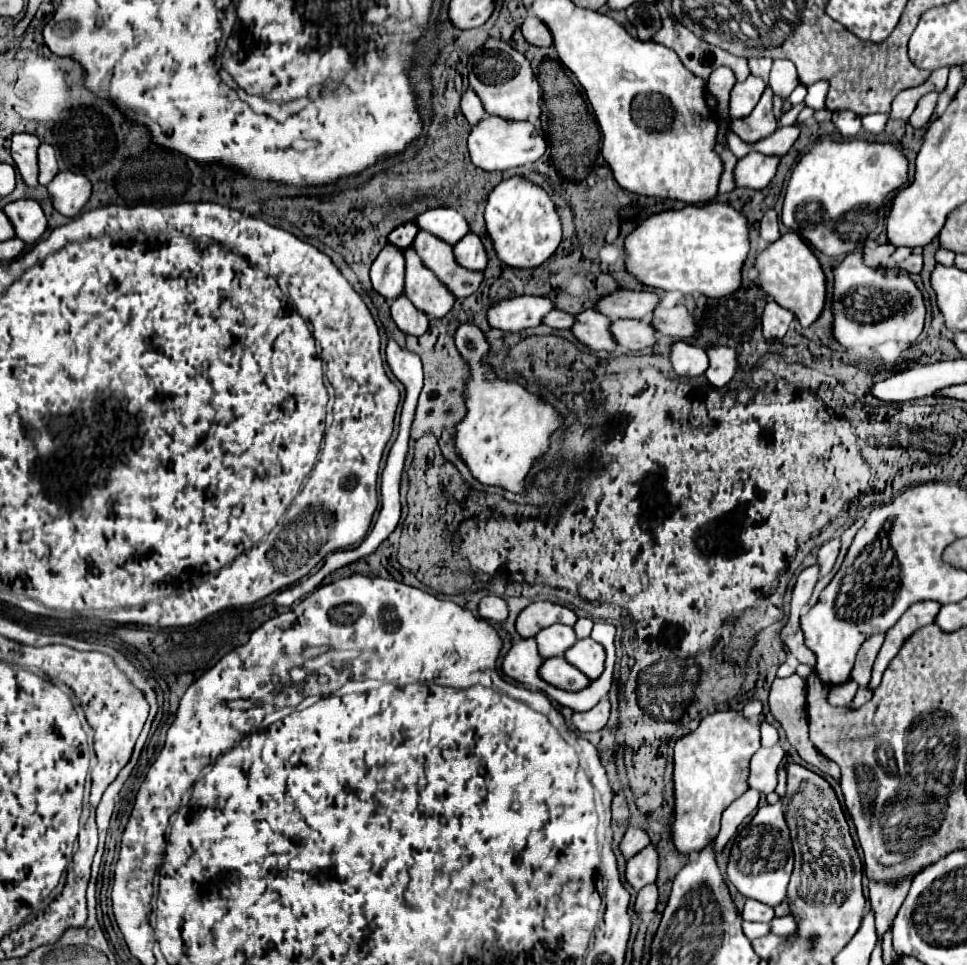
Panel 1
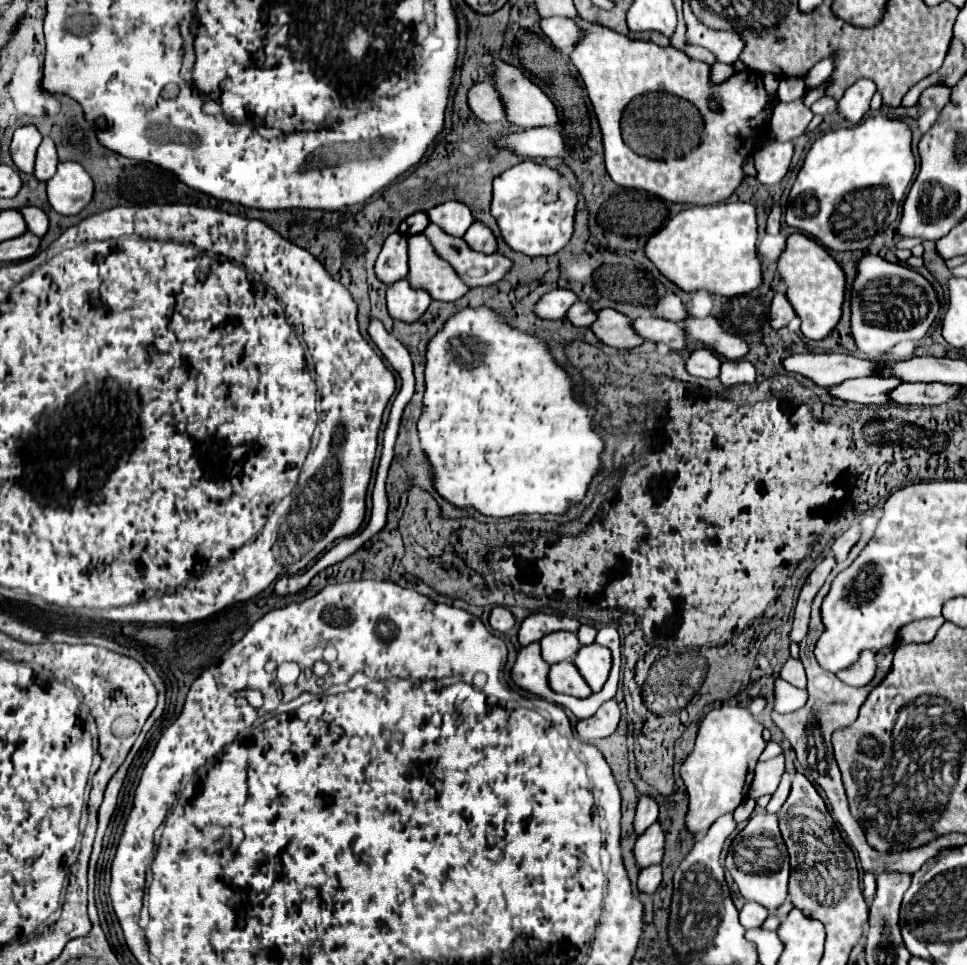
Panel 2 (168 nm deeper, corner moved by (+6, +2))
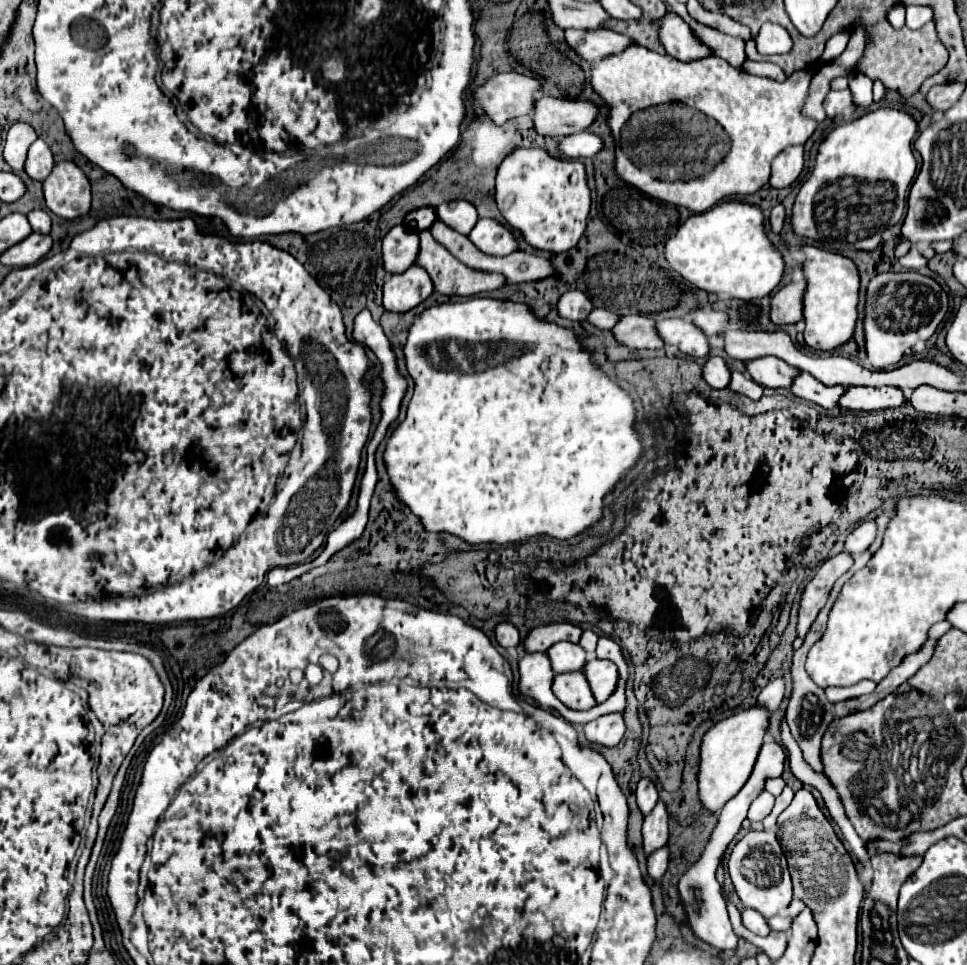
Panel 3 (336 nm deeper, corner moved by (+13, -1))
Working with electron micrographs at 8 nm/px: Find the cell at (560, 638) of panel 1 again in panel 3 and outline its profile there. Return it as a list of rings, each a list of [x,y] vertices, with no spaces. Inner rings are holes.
[[[559,642],[557,646],[551,646],[547,652],[551,666],[557,674],[563,672],[577,672],[585,670],[587,664],[587,654],[579,644],[569,644],[569,642]]]

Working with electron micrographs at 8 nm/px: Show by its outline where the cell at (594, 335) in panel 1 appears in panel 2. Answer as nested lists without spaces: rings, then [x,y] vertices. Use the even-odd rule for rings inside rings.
[[[614,309],[596,311],[596,321],[590,325],[590,329],[600,343],[616,349],[634,349],[642,343],[642,339],[632,331],[630,319]]]

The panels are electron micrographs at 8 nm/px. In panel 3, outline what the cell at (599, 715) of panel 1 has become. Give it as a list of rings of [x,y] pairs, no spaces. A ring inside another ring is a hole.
[[[607,714],[585,724],[585,736],[601,746],[617,746],[625,736],[625,720],[621,714]]]

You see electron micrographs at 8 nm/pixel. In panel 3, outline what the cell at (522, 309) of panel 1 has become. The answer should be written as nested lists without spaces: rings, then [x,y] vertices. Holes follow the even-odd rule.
[[[573,290],[573,292],[565,292],[557,304],[559,314],[563,318],[569,320],[587,320],[589,312],[593,310],[591,300],[581,292],[581,290]]]

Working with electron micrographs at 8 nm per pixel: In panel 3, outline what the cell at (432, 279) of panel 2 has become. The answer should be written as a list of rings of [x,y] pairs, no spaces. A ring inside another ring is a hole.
[[[423,230],[419,236],[421,236],[421,250],[419,250],[419,256],[417,256],[417,264],[423,266],[429,272],[429,276],[431,276],[437,292],[447,294],[447,296],[475,296],[475,294],[481,294],[481,292],[497,290],[497,288],[501,288],[501,286],[507,284],[507,278],[503,274],[473,270],[473,268],[465,266],[463,262],[459,262],[443,244],[439,244],[431,236],[429,230]]]

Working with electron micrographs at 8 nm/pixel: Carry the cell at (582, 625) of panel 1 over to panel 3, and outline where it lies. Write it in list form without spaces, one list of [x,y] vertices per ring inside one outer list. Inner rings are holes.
[[[585,630],[583,636],[581,636],[581,640],[579,640],[581,648],[589,654],[589,658],[595,658],[595,646],[597,646],[597,640],[599,640],[599,636],[597,636],[593,630]]]

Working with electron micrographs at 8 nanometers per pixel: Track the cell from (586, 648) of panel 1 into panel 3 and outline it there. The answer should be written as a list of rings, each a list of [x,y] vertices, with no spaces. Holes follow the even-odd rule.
[[[589,660],[589,666],[585,668],[585,676],[589,680],[589,686],[593,690],[593,696],[597,702],[605,702],[617,688],[617,666],[609,660]]]

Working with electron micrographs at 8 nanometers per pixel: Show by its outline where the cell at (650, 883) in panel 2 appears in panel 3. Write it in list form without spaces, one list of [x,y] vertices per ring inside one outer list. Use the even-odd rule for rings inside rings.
[[[663,846],[661,850],[655,850],[653,854],[649,854],[649,860],[647,860],[647,872],[649,872],[649,876],[651,876],[653,880],[661,880],[661,876],[667,872],[669,858],[671,858],[669,846]]]

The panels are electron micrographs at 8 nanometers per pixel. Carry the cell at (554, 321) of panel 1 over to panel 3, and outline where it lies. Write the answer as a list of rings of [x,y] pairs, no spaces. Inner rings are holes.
[[[595,308],[595,310],[593,310],[593,314],[589,314],[589,318],[587,318],[587,320],[589,320],[593,326],[597,326],[597,328],[611,330],[611,328],[619,322],[619,318],[621,318],[621,316],[613,314],[613,312],[609,312],[609,310]]]

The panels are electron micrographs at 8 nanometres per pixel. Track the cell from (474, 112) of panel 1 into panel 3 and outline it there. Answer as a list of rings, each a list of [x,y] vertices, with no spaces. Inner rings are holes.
[[[515,70],[497,74],[475,90],[475,98],[483,104],[495,124],[505,124],[511,118],[531,114],[539,94],[541,82]]]

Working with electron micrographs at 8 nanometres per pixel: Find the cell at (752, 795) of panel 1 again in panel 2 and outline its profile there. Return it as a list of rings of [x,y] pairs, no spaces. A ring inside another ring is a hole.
[[[746,797],[734,811],[732,811],[732,817],[734,817],[734,821],[736,823],[742,823],[742,821],[746,821],[750,815],[752,815],[752,811],[754,811],[754,807],[756,807],[756,801],[754,799],[750,799],[750,797]]]

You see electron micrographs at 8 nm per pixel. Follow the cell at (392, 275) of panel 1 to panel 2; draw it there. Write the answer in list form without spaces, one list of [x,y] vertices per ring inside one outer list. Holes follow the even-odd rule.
[[[392,233],[384,241],[384,247],[374,265],[374,273],[384,285],[406,279],[408,275],[408,243],[406,241],[408,237],[400,233]]]

